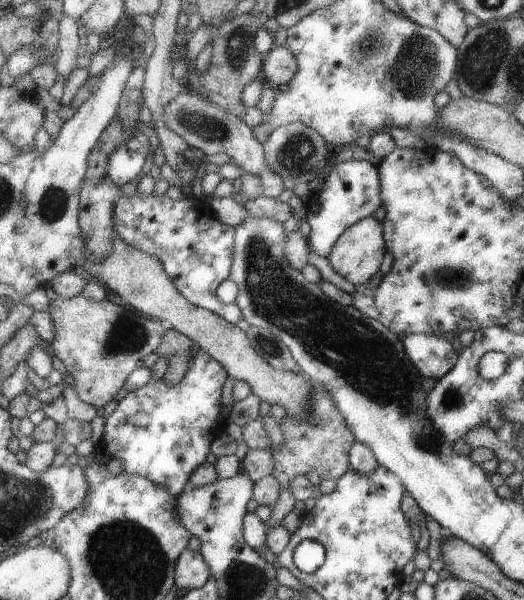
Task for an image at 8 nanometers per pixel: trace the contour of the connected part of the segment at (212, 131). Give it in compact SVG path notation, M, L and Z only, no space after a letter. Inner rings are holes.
M182 91L164 107L164 120L191 147L200 149L205 154L225 153L243 173L258 177L263 188L263 196L277 198L286 190L283 186L284 179L267 163L263 144L255 138L253 129L247 126L243 119L232 116L219 106L210 104L189 91Z

